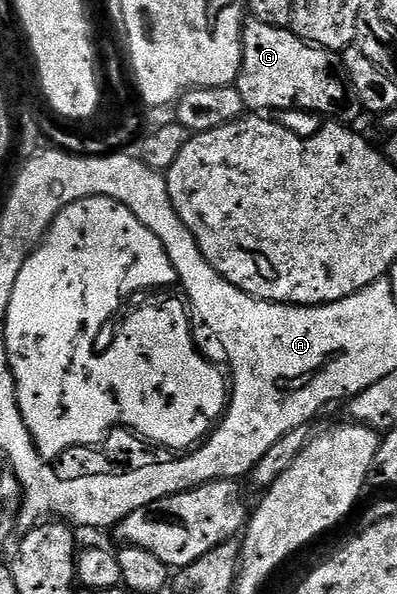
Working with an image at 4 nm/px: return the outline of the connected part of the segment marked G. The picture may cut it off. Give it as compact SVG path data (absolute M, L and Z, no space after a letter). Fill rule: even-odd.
M252 18L243 25L243 60L233 86L241 93L244 108L251 113L316 111L343 121L361 115L351 78L336 52L307 43L286 27L265 25Z

